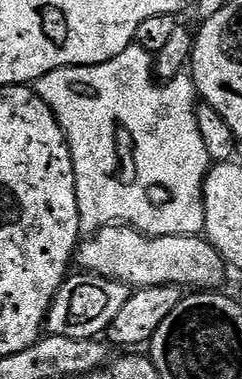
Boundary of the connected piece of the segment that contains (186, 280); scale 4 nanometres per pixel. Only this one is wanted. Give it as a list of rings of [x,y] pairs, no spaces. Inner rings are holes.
[[[113,225],[102,227],[91,237],[85,238],[78,248],[78,263],[89,275],[100,275],[127,283],[132,289],[142,287],[179,287],[181,289],[216,289],[224,279],[226,264],[222,256],[213,249],[207,238],[200,235],[167,235],[149,237],[132,227]]]

